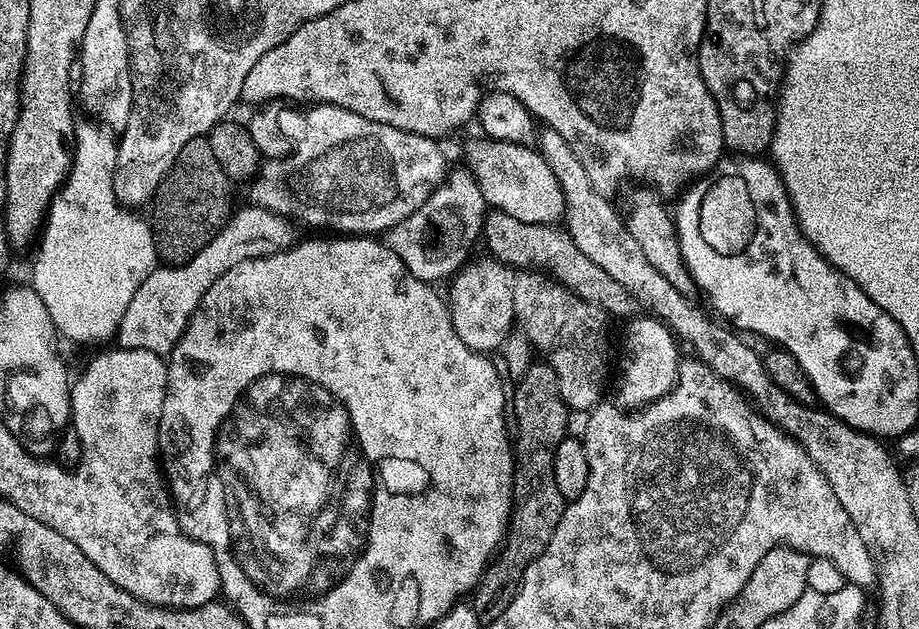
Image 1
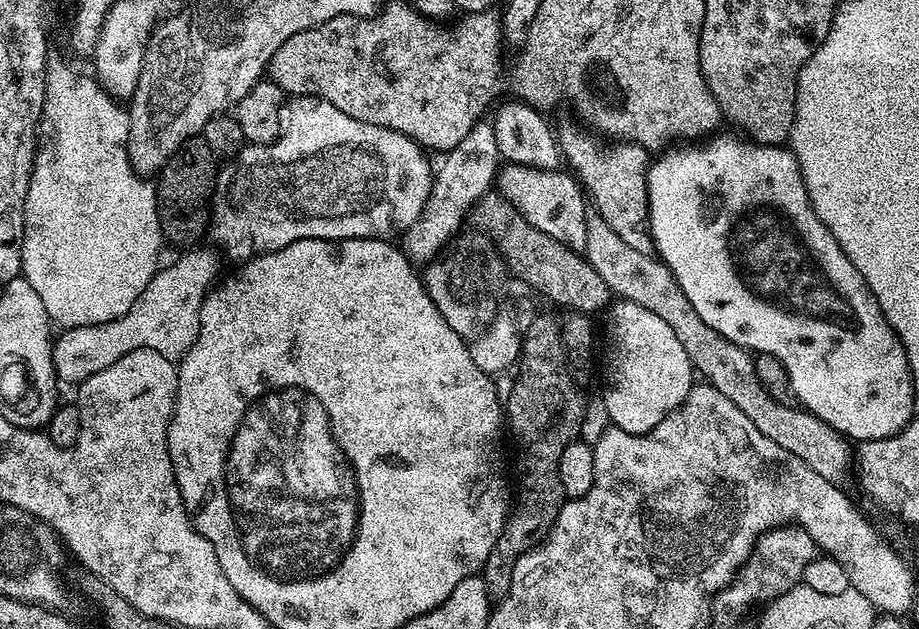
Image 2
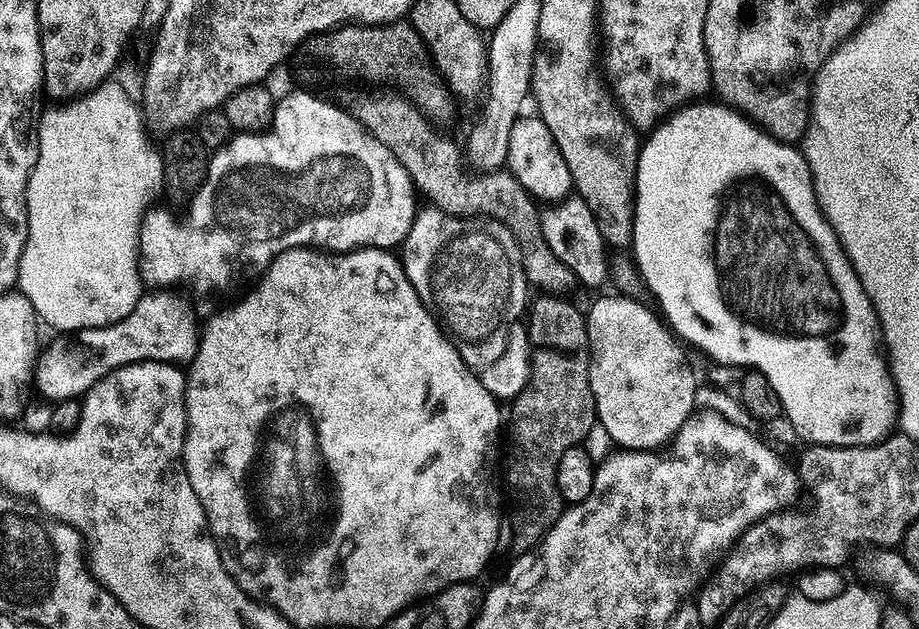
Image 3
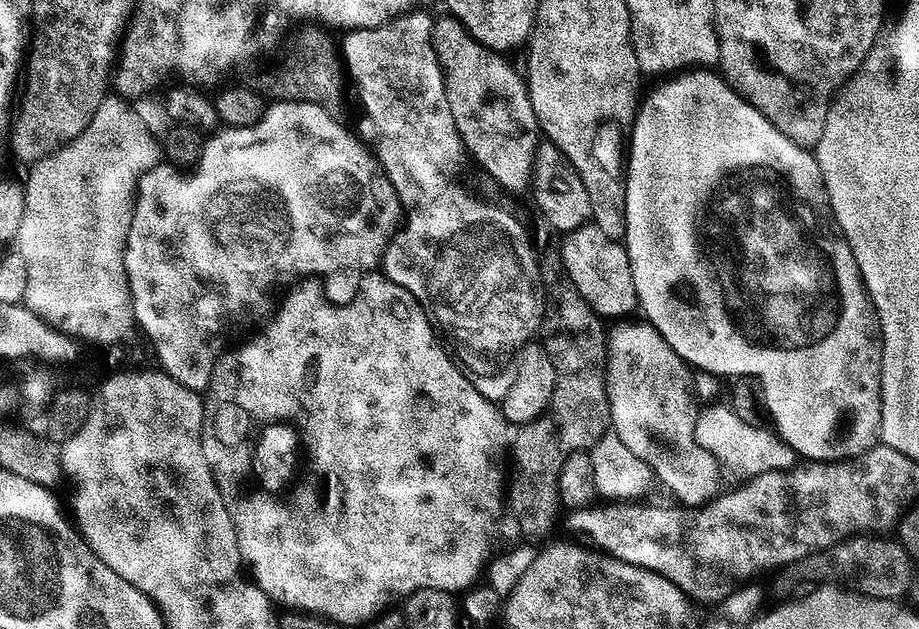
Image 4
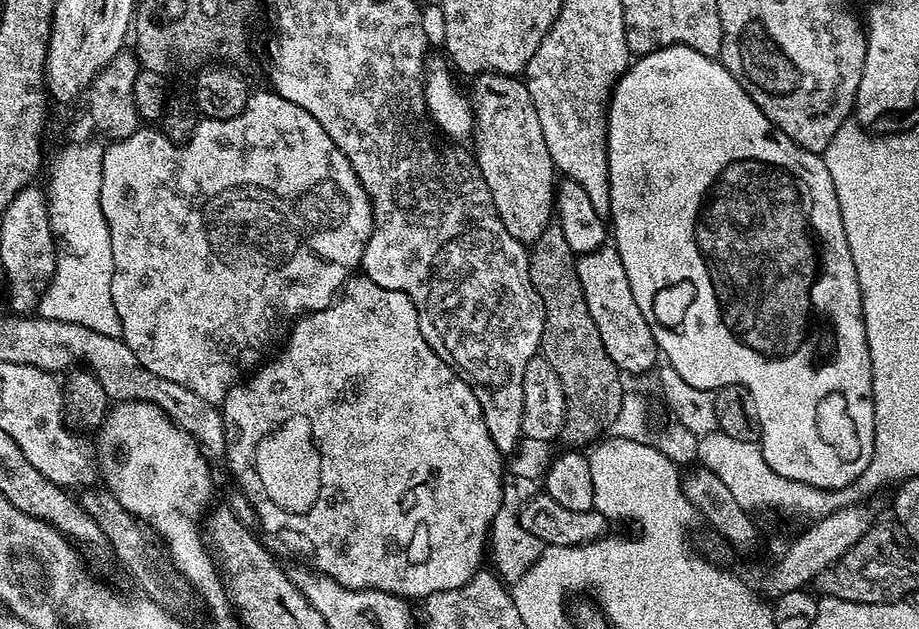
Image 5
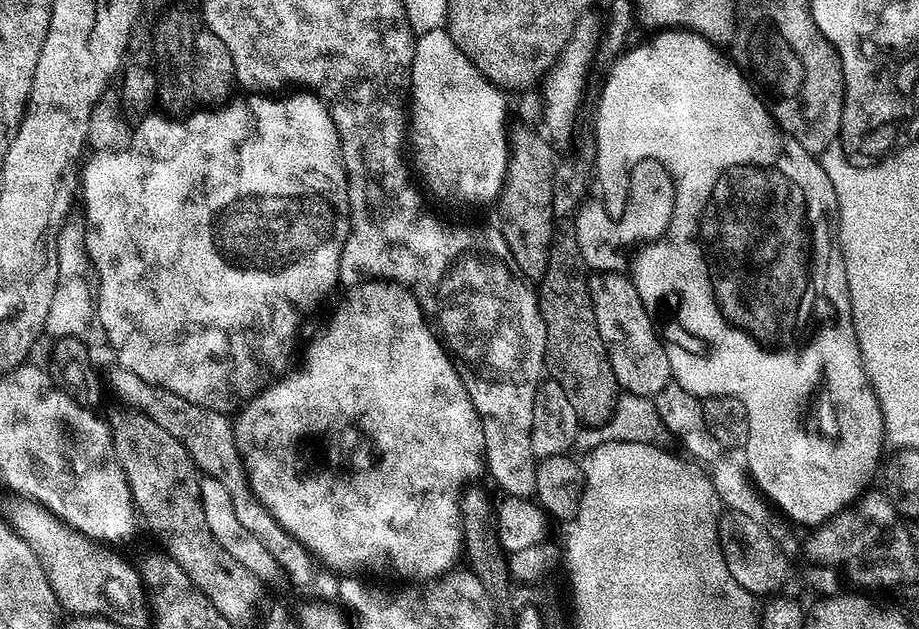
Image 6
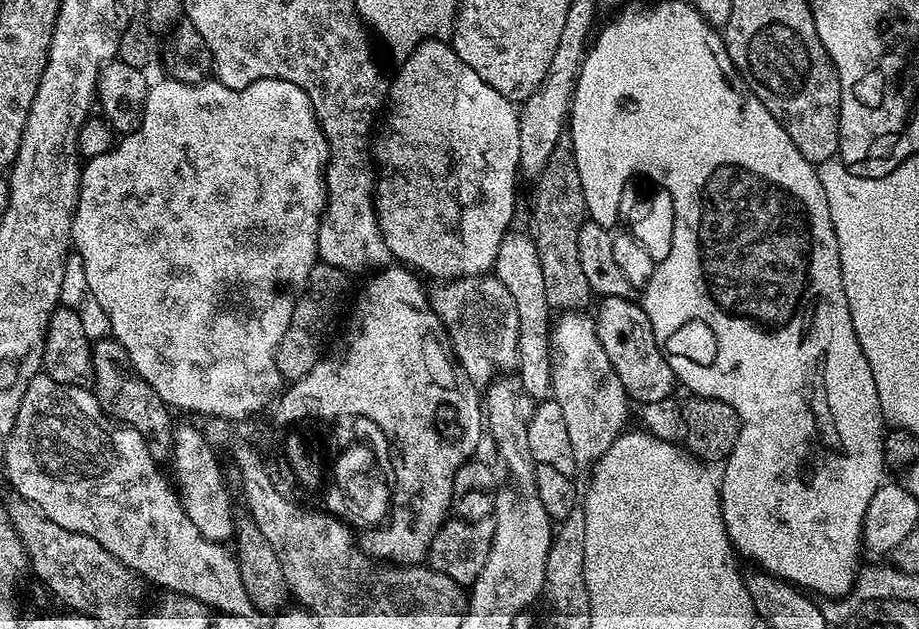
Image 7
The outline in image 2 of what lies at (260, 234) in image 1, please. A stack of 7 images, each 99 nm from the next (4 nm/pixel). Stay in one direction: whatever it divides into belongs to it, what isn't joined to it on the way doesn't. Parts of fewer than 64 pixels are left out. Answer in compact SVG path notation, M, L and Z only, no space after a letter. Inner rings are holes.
M187 251L190 253L170 266L161 267L122 318L94 326L63 329L52 345L52 365L57 379L61 383L79 385L91 374L138 349L154 350L167 360L178 362L197 340L201 307L218 272L214 257L192 251Z

